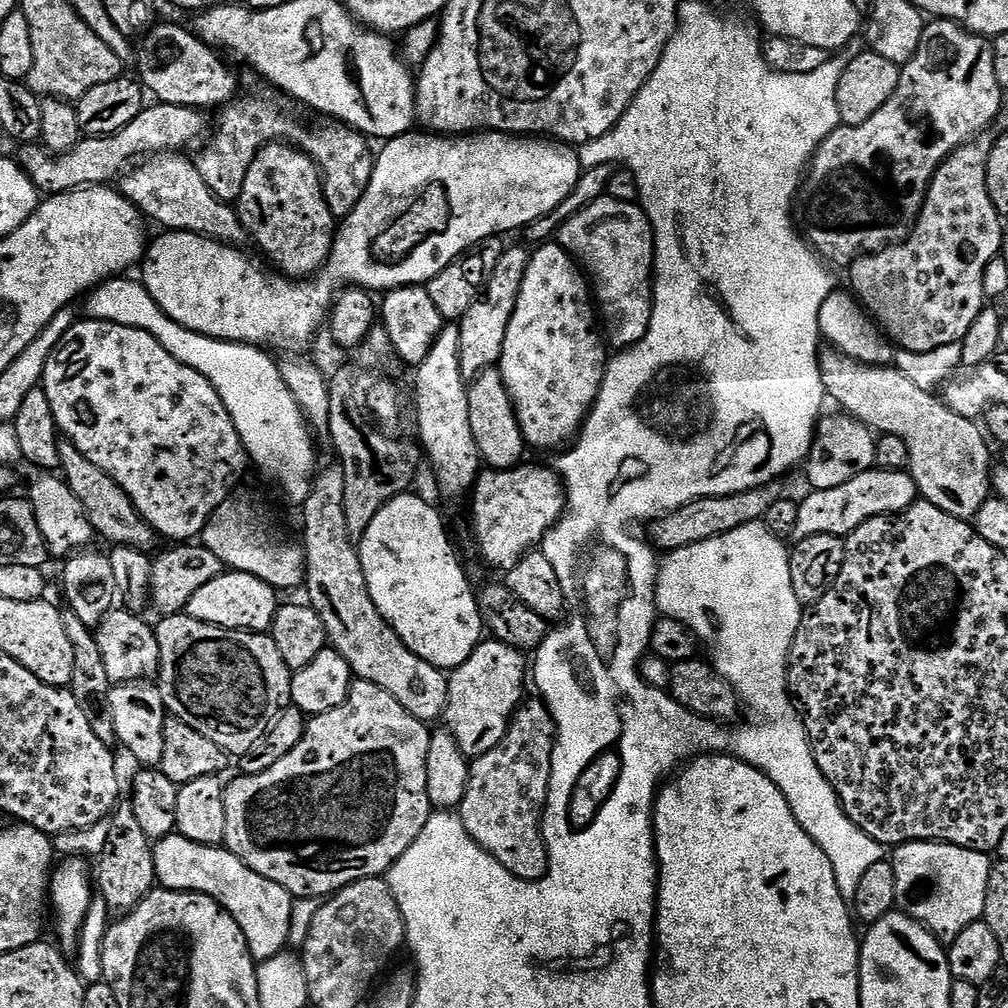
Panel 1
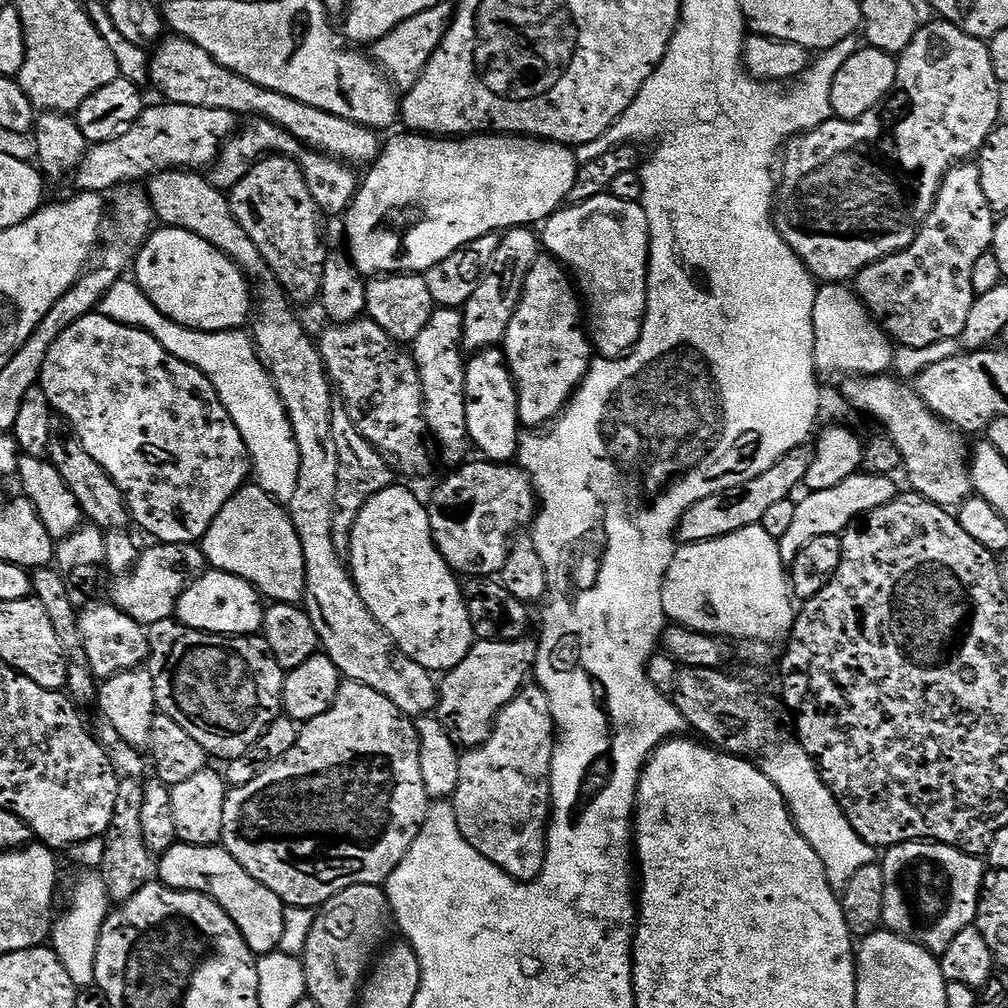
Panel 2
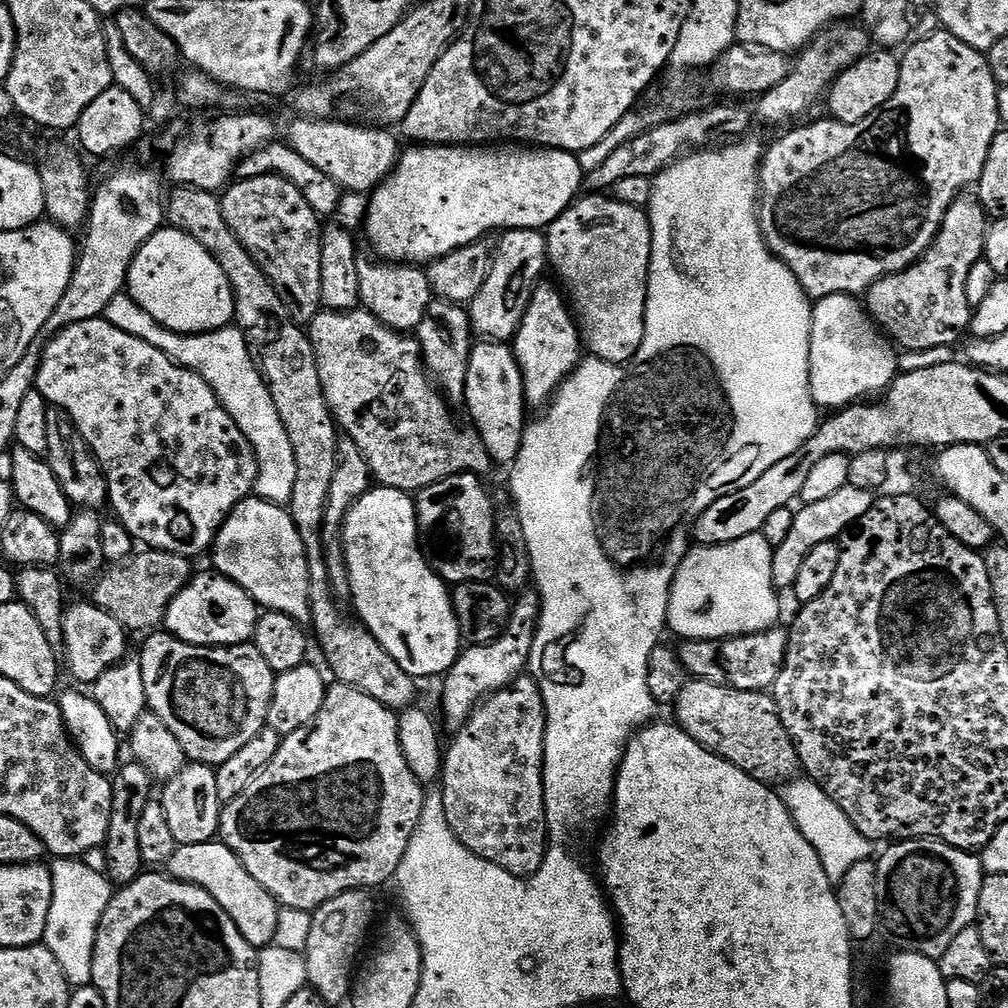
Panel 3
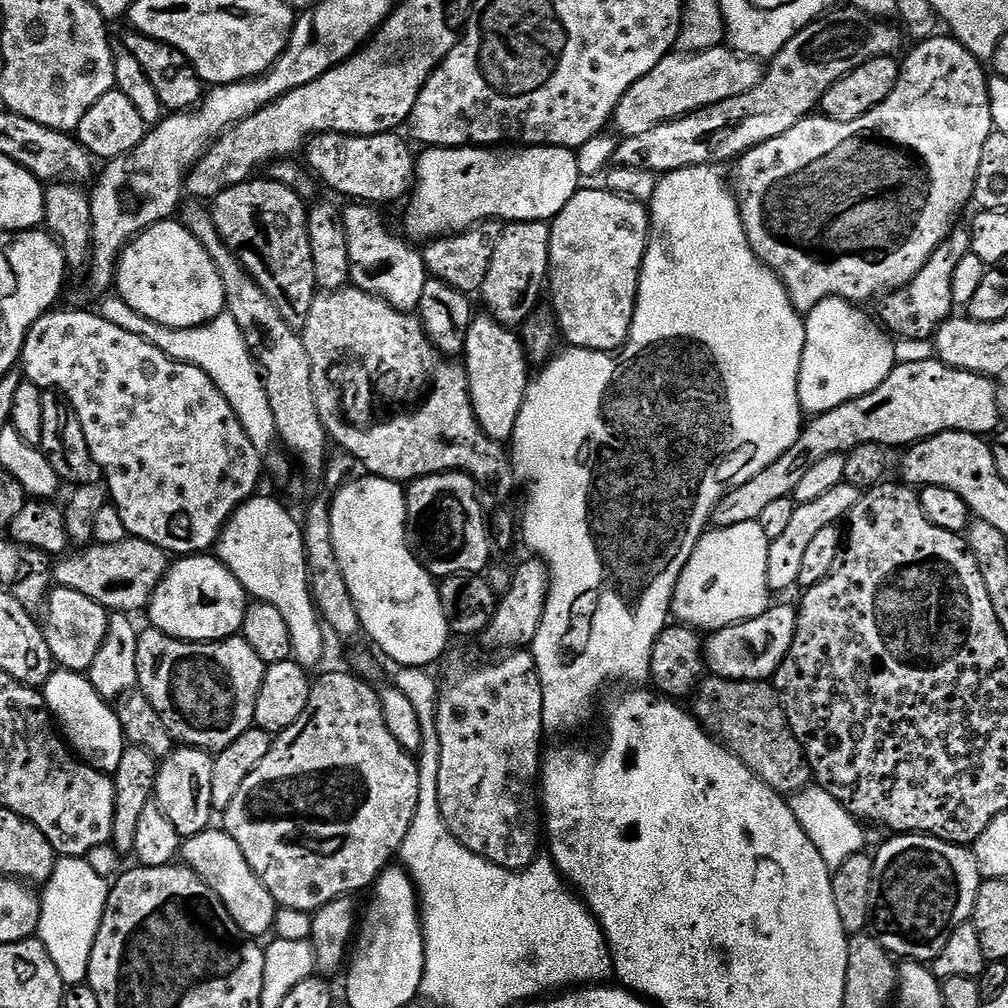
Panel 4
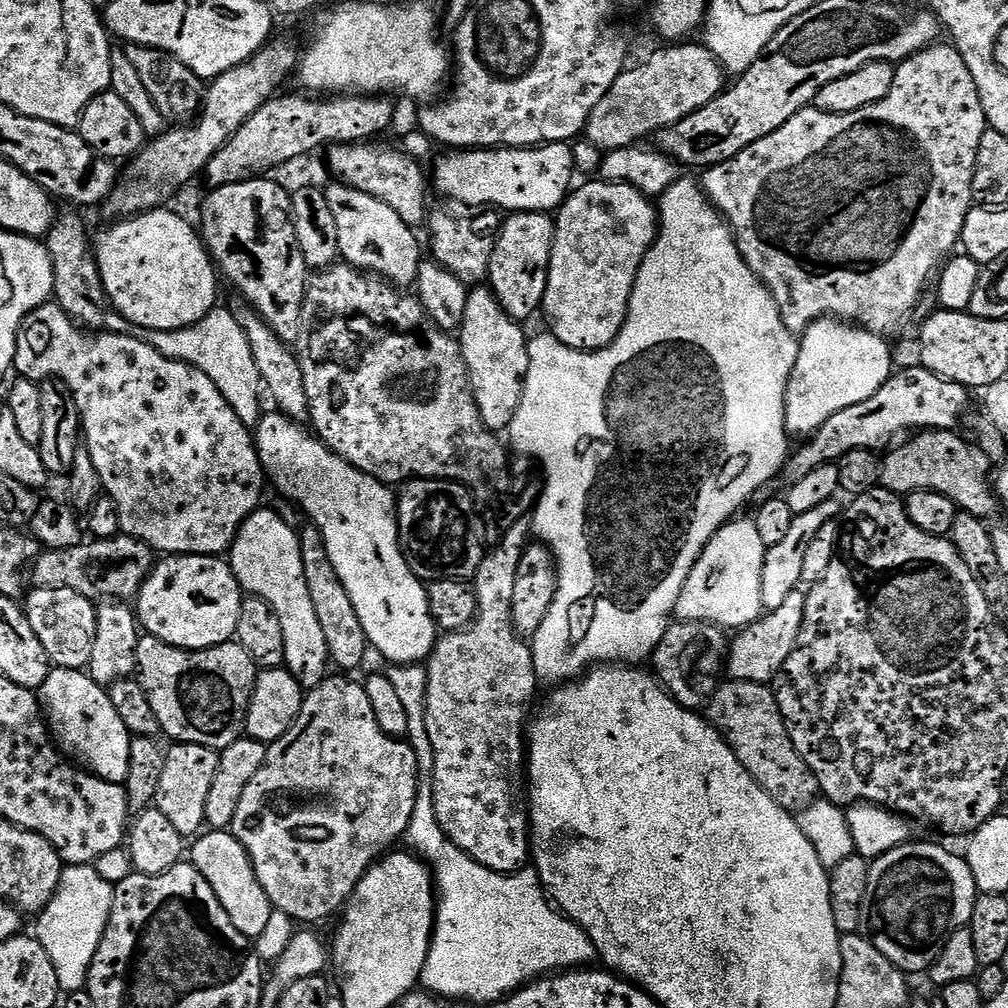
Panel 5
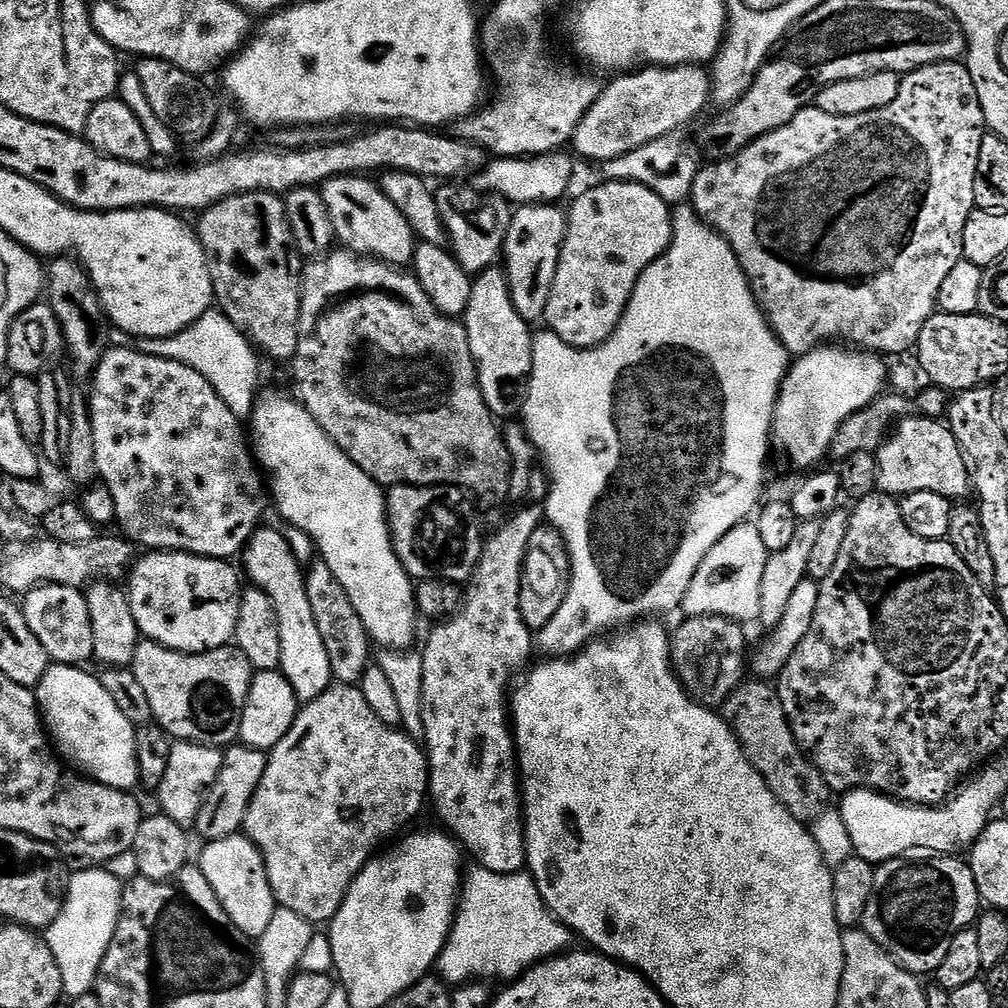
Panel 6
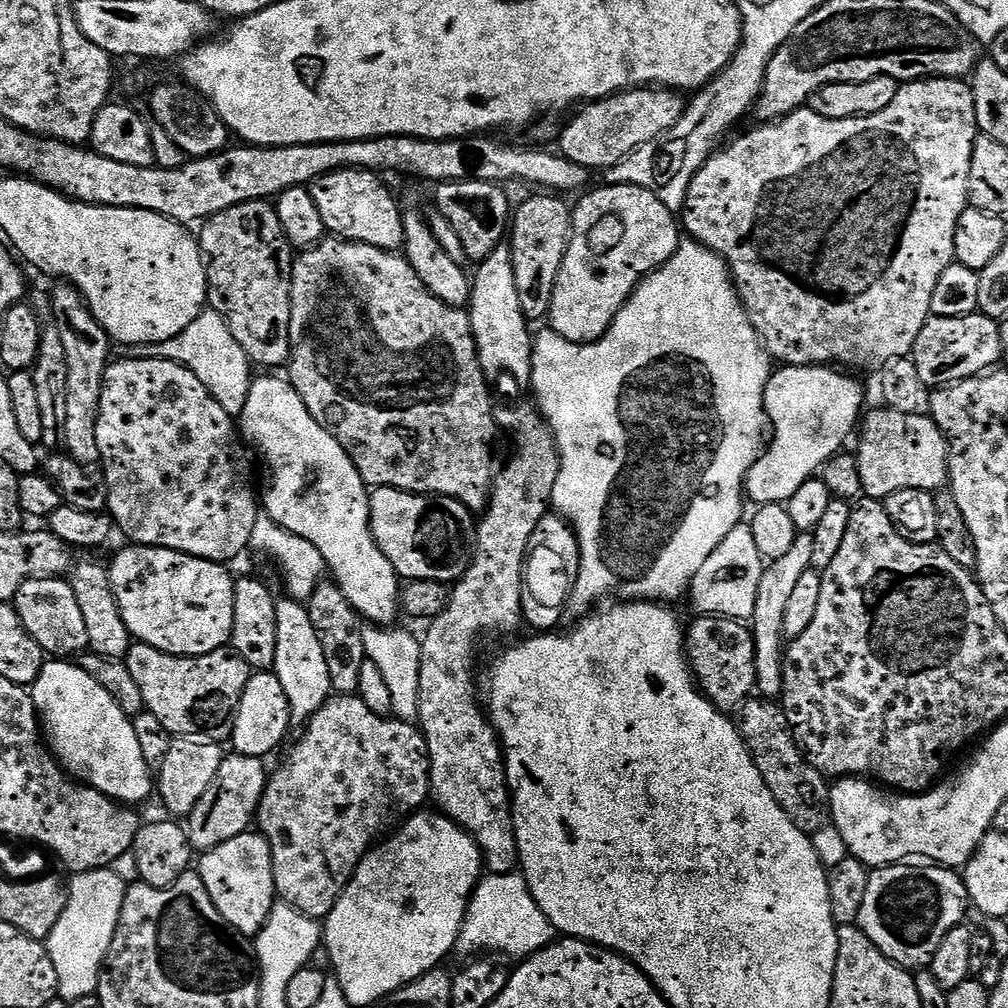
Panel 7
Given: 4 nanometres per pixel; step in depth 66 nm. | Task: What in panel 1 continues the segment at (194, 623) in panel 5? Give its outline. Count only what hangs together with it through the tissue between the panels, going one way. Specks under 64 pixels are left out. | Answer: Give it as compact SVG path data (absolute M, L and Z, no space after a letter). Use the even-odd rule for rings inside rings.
M225 571L214 582L206 582L194 598L190 598L187 615L198 618L198 622L213 624L219 628L230 628L241 632L264 634L271 629L272 619L278 607L277 589L245 572Z

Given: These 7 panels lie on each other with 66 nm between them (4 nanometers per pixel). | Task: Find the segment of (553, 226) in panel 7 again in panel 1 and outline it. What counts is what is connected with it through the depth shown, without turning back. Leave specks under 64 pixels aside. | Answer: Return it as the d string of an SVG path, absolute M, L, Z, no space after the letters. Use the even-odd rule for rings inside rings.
M505 247L504 253L498 258L474 306L470 306L470 310L466 310L466 314L459 320L460 369L465 381L471 382L475 380L478 373L499 365L502 346L506 342L506 330L510 326L510 318L518 302L529 255L529 249Z

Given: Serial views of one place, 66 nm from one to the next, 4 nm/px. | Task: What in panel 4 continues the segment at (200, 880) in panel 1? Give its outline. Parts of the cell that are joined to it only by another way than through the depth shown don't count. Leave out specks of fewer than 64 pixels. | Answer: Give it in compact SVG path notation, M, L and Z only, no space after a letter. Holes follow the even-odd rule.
M212 826L207 832L187 837L182 844L182 860L187 867L199 874L206 886L214 890L214 894L218 894L230 918L234 918L234 922L246 936L261 938L260 936L273 931L278 911L277 902L268 887L256 877L250 862L246 862L246 854L238 850L238 842L234 842L228 832Z

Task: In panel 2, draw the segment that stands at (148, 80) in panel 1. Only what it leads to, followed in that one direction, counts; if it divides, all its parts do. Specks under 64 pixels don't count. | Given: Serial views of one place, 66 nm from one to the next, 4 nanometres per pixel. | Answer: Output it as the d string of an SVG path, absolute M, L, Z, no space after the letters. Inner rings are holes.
M172 34L165 37L155 47L153 54L148 60L149 81L160 90L163 95L161 97L167 103L230 110L237 116L250 112L252 116L278 125L307 147L341 159L352 166L371 165L380 154L382 142L378 140L379 135L373 129L307 106L296 99L290 99L289 96L268 91L240 75L234 75L232 71L214 62L201 47L180 36Z

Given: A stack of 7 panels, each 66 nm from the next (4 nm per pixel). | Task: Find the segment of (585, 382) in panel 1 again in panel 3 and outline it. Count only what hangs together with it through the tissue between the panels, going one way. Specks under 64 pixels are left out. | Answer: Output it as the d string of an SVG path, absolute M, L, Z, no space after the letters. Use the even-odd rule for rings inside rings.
M544 282L532 289L530 306L514 337L516 361L524 379L524 399L529 405L543 405L553 395L557 385L582 359L580 330L567 299L561 289L556 288Z

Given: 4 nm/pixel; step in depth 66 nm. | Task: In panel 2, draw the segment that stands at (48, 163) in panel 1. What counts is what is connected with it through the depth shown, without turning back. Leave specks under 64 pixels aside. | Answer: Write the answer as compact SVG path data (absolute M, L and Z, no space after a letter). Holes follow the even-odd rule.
M159 102L145 107L144 113L130 125L121 136L101 144L91 145L76 167L74 181L80 192L111 193L129 182L140 182L158 172L173 170L207 170L216 163L217 156L225 140L237 131L238 116L230 110L207 109L206 106L176 105Z

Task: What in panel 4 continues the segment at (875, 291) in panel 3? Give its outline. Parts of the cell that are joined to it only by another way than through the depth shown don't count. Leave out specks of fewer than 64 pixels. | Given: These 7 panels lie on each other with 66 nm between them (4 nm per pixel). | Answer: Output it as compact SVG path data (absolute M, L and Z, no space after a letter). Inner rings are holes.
M953 230L940 245L938 250L926 262L926 266L913 278L908 287L893 292L883 301L878 320L893 337L901 340L932 340L936 332L953 315L952 283L958 262L972 251L972 232Z

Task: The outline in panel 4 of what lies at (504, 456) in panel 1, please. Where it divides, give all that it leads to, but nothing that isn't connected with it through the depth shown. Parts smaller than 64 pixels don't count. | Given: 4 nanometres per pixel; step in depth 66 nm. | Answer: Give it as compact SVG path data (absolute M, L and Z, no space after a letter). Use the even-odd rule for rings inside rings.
M477 315L466 334L462 363L464 371L468 373L468 389L474 414L482 430L491 440L511 441L530 383L530 361L521 337L513 329L499 324L493 316Z

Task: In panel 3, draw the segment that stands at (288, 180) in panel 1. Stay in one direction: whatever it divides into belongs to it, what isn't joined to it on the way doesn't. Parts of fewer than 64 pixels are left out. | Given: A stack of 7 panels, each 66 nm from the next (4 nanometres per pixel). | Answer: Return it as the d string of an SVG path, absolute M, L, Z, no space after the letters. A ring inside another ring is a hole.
M275 174L255 176L249 180L237 179L220 196L220 205L230 230L234 230L234 234L242 242L242 246L246 246L254 262L258 262L260 269L271 278L274 290L278 290L293 320L301 326L311 324L312 319L322 308L322 252L320 250L322 220L310 206L310 202L306 202L298 186Z

